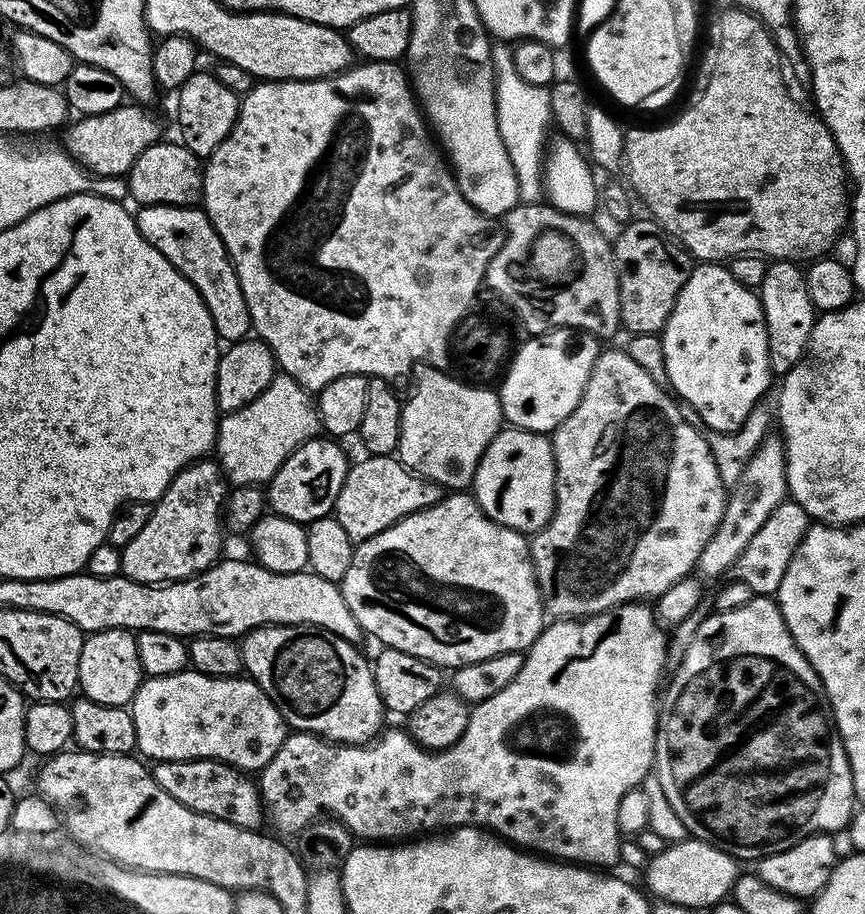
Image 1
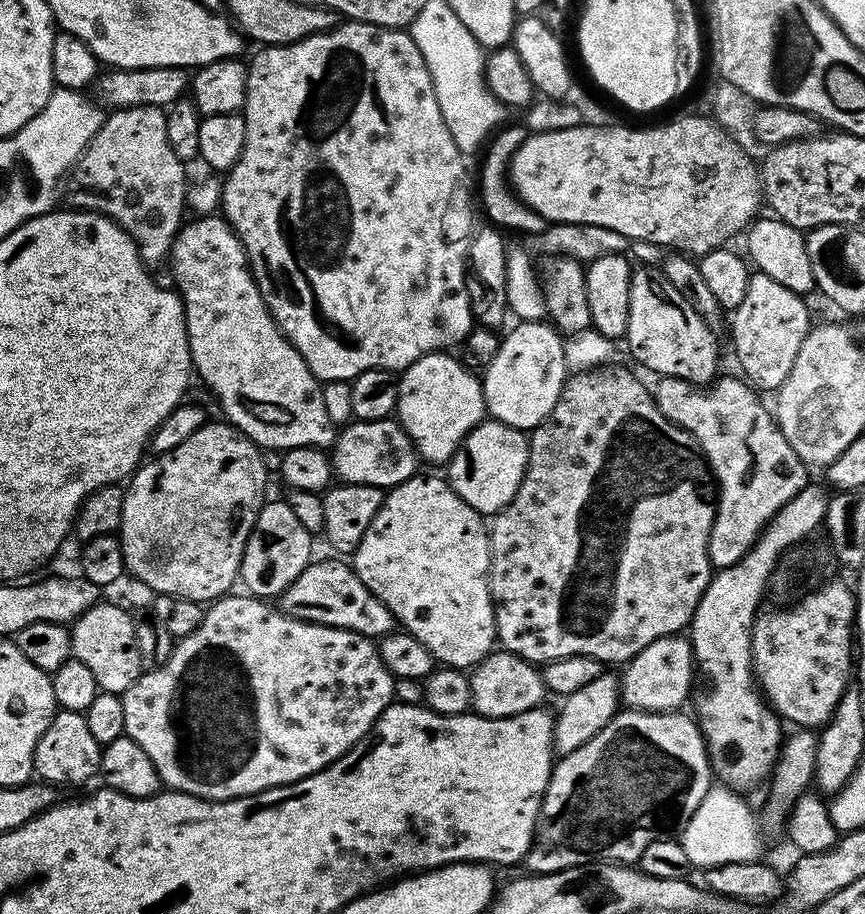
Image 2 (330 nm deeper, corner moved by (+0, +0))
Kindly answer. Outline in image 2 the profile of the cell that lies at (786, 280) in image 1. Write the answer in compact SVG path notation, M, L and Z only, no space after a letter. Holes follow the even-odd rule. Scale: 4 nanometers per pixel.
M756 270L750 278L750 287L742 306L731 313L732 348L740 363L743 379L761 393L775 393L790 378L794 358L806 338L810 327L805 297L798 292L786 290L782 282L774 282L766 273Z

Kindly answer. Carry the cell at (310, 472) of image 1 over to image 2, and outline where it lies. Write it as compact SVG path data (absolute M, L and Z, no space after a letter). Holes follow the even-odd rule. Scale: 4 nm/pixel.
M392 418L349 423L337 435L330 455L333 473L345 484L373 484L387 490L406 482L418 472L416 447L406 430Z

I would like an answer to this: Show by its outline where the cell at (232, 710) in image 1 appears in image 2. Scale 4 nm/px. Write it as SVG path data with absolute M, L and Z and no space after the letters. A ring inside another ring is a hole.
M229 594L211 601L207 605L202 622L190 634L179 637L169 660L152 671L145 671L122 694L124 705L124 735L130 737L150 758L154 770L160 776L161 785L174 792L185 792L191 796L200 796L204 800L233 800L243 796L253 796L262 790L286 786L298 782L307 776L313 776L318 770L329 768L335 760L345 756L374 726L374 722L393 703L392 691L398 687L391 670L380 657L377 641L345 628L331 628L325 624L315 624L287 616L279 607L272 608L267 599L251 594L236 596Z

